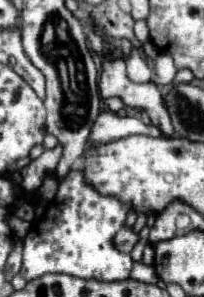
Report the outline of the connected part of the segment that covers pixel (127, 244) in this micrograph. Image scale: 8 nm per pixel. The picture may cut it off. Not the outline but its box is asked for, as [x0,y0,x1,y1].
[114,226,138,252]

